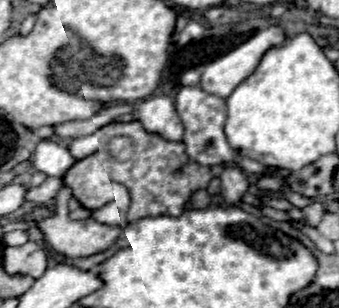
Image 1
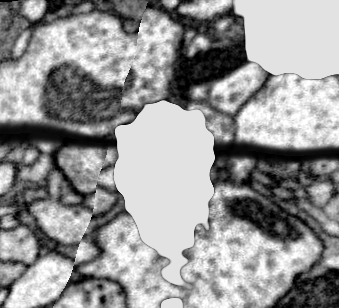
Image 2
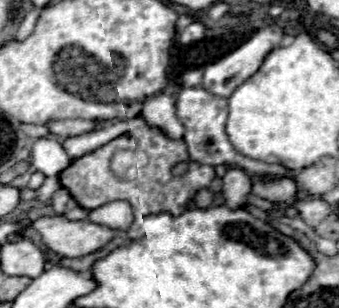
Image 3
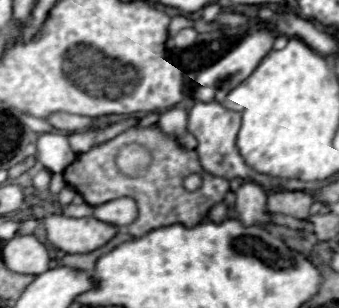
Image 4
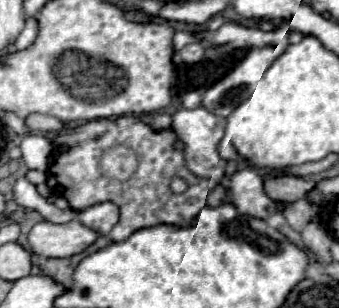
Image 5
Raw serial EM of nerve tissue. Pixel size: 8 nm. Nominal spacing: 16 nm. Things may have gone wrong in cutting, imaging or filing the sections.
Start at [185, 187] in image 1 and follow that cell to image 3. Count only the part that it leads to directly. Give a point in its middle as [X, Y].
[151, 188]

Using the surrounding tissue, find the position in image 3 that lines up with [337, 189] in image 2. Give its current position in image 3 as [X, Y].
[331, 208]

